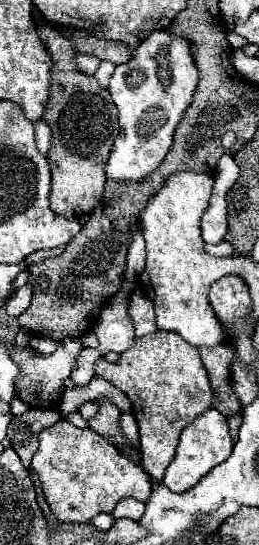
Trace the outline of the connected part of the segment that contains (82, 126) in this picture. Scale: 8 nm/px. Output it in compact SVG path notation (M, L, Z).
M39 24L37 32L45 42L53 58L53 82L51 98L47 102L43 120L53 132L51 148L47 160L51 166L51 210L63 216L81 216L89 214L103 196L105 186L105 164L113 148L115 138L119 136L119 116L111 100L111 94L97 84L93 76L87 76L77 70L75 54L71 40L49 24Z

